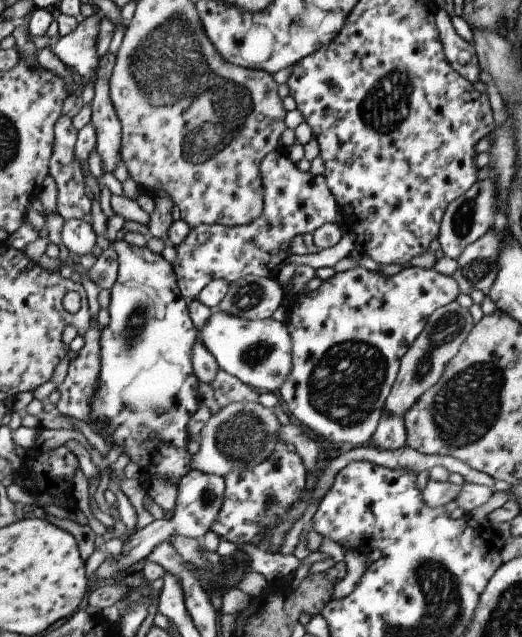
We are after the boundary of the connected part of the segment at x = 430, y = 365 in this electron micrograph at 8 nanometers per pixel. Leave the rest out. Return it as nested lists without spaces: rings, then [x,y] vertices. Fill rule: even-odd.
[[[456,301],[436,308],[429,315],[417,338],[413,339],[411,346],[400,358],[395,380],[384,400],[385,415],[402,417],[419,396],[437,382],[437,379],[442,376],[445,365],[459,350],[474,323],[468,309],[461,307]]]

